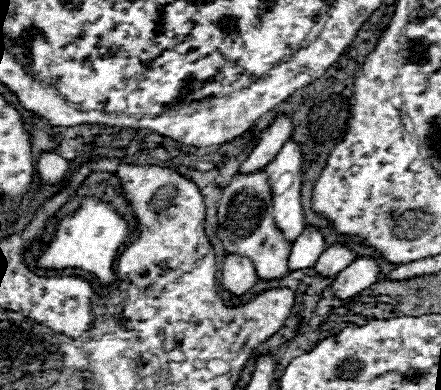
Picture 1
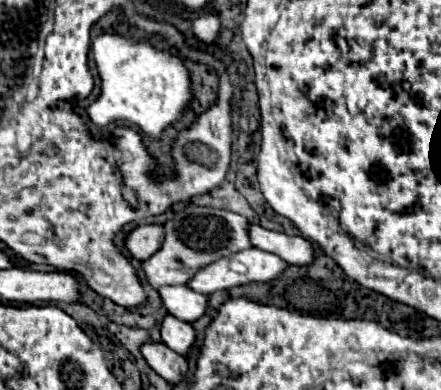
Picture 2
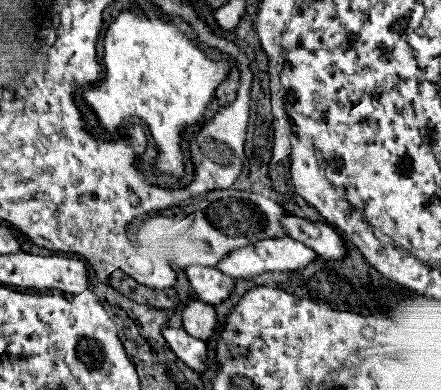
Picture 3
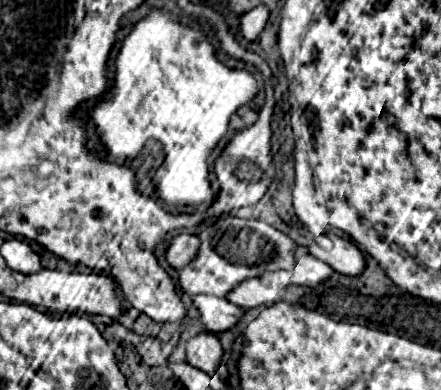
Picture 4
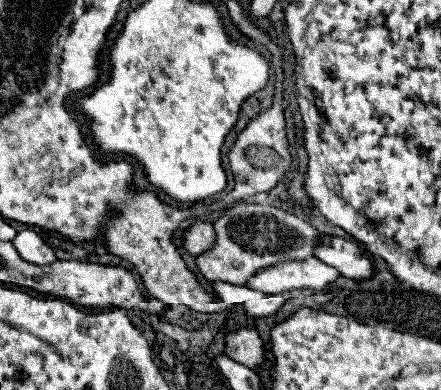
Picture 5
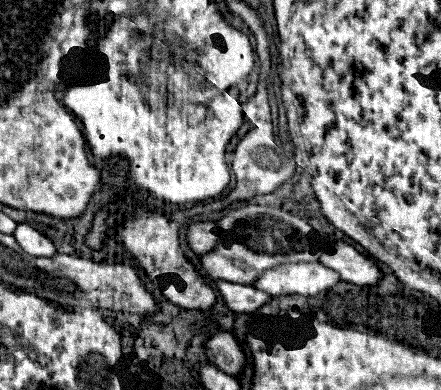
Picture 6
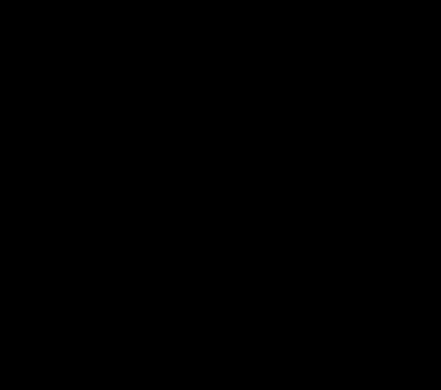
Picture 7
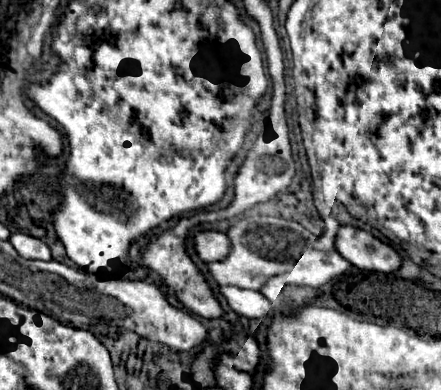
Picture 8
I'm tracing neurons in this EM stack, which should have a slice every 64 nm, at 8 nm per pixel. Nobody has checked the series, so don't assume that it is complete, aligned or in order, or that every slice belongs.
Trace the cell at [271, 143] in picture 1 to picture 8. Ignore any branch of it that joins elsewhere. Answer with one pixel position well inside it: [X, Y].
[368, 253]

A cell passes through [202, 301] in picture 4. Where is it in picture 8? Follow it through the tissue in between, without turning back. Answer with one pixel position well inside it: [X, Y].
[248, 303]

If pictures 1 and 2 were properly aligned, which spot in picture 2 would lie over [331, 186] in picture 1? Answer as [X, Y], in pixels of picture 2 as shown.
[241, 312]

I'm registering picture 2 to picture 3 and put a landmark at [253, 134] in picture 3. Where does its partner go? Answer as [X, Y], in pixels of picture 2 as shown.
[246, 137]

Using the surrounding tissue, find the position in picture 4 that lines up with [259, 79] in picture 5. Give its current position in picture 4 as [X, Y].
[255, 94]

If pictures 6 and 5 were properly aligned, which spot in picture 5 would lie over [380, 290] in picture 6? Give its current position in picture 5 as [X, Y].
[387, 286]

